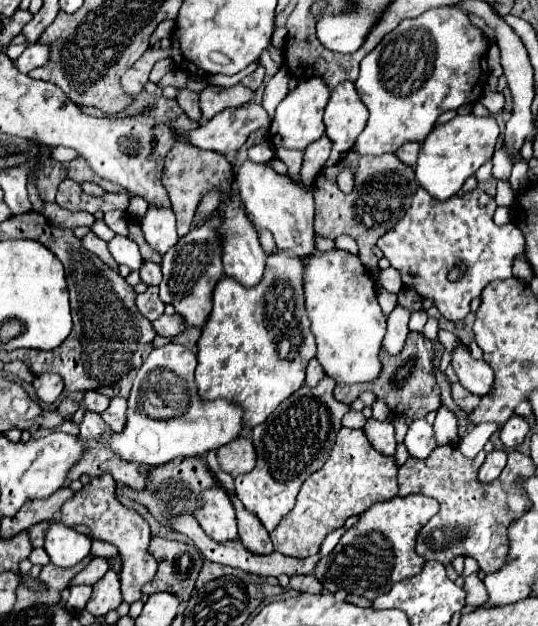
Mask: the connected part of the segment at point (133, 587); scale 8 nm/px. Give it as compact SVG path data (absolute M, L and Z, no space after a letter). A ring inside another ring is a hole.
M110 474L92 478L92 482L88 486L84 486L80 492L76 492L76 496L62 506L60 520L66 526L84 524L92 532L92 538L114 544L120 550L120 558L122 558L122 572L120 572L122 600L132 604L142 598L142 592L140 592L142 586L146 582L150 582L156 574L156 560L148 552L150 528L148 528L148 522L138 512L122 506L116 500L116 482Z

